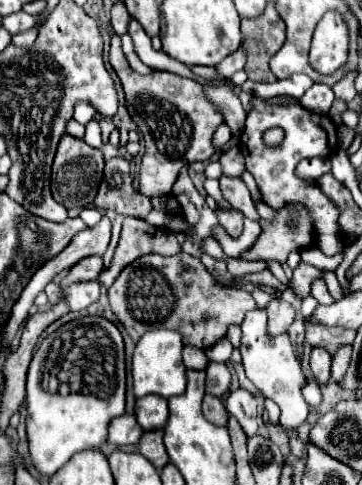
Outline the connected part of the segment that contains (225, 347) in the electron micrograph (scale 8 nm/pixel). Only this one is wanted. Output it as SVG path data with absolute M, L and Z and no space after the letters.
M227 337L223 341L219 341L217 345L213 345L209 351L207 351L207 357L209 361L219 361L219 357L225 357L225 361L229 361L231 357L231 351L233 351L233 345L227 341Z

